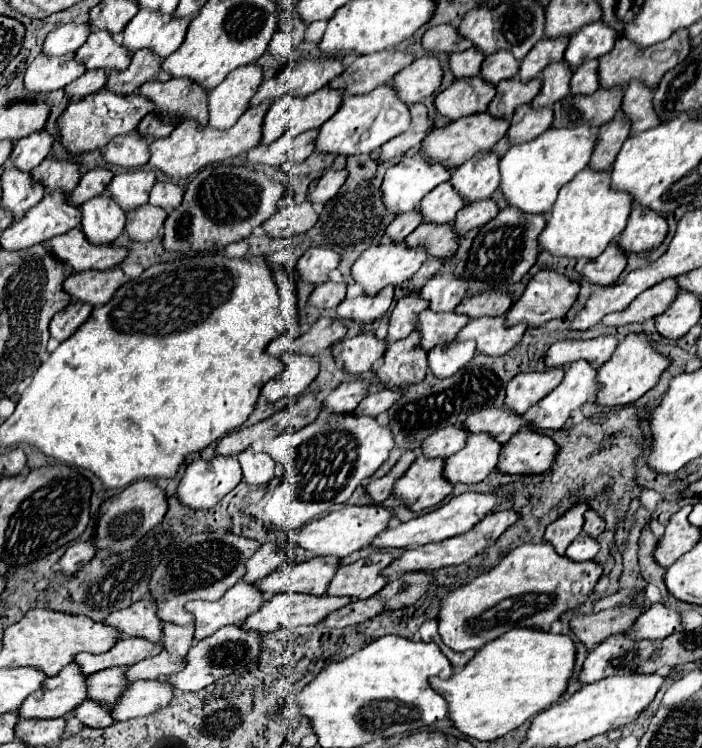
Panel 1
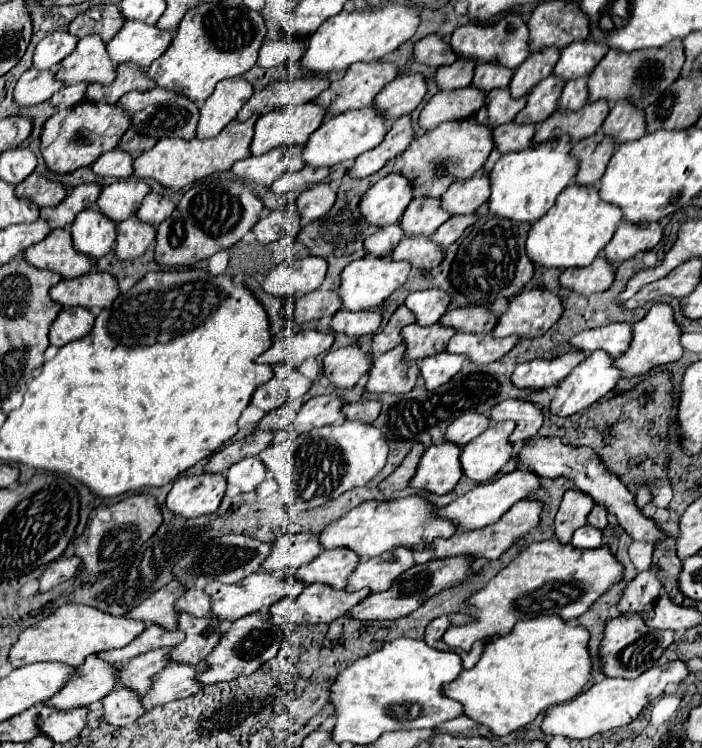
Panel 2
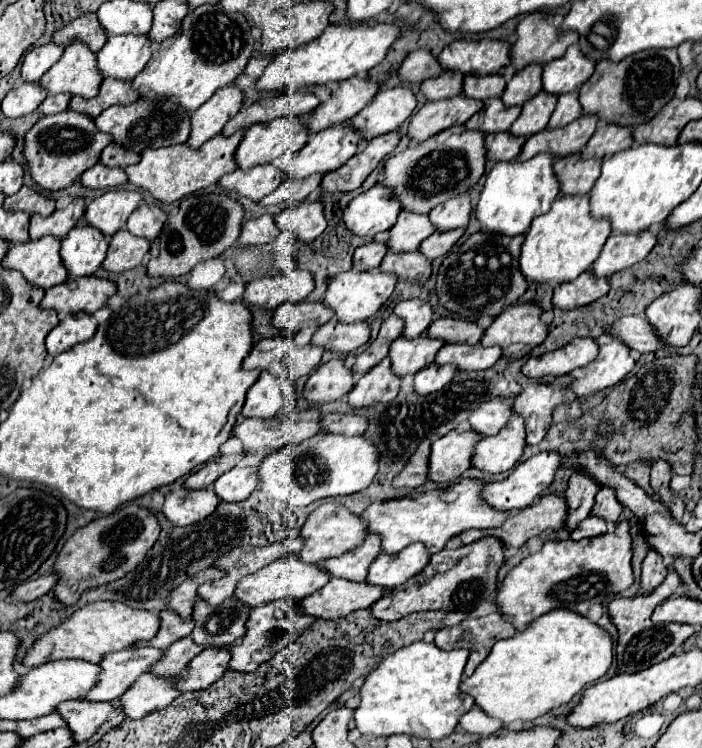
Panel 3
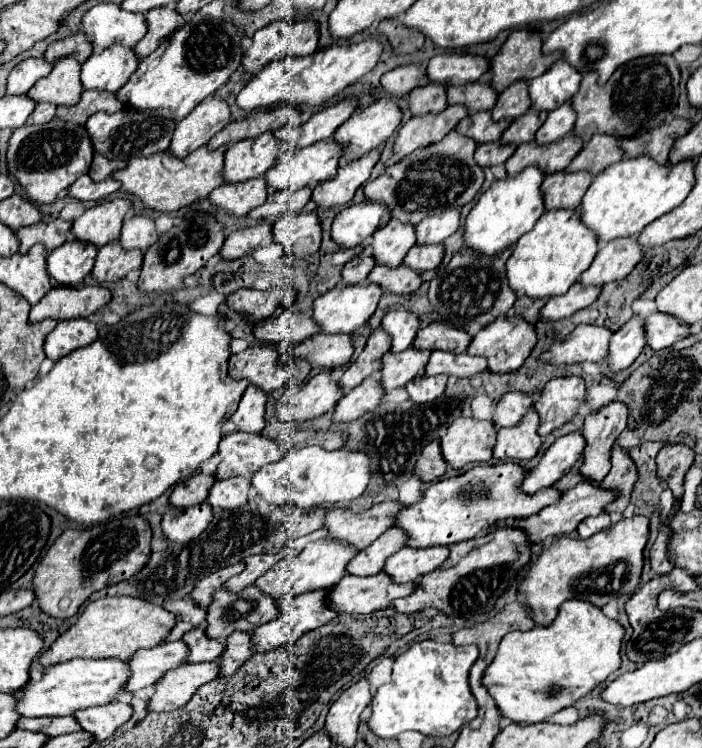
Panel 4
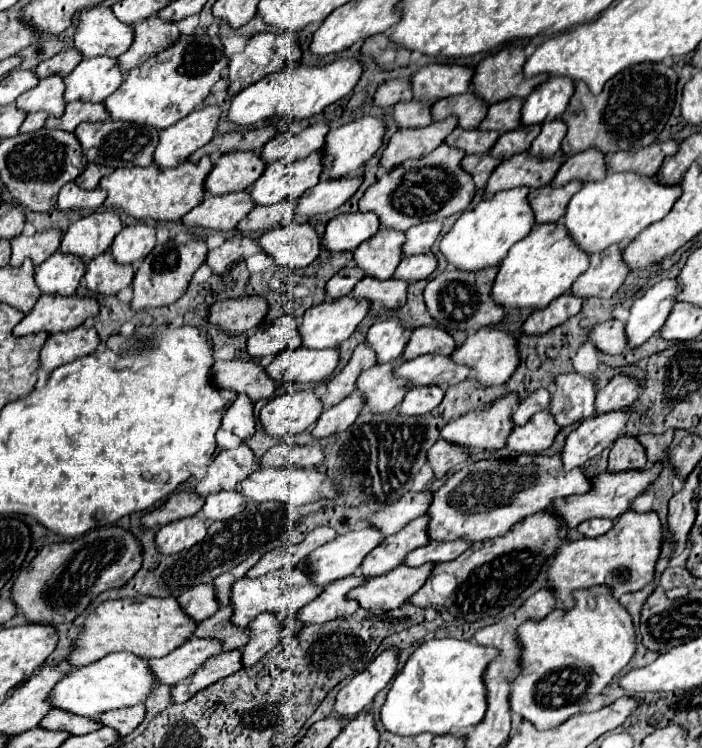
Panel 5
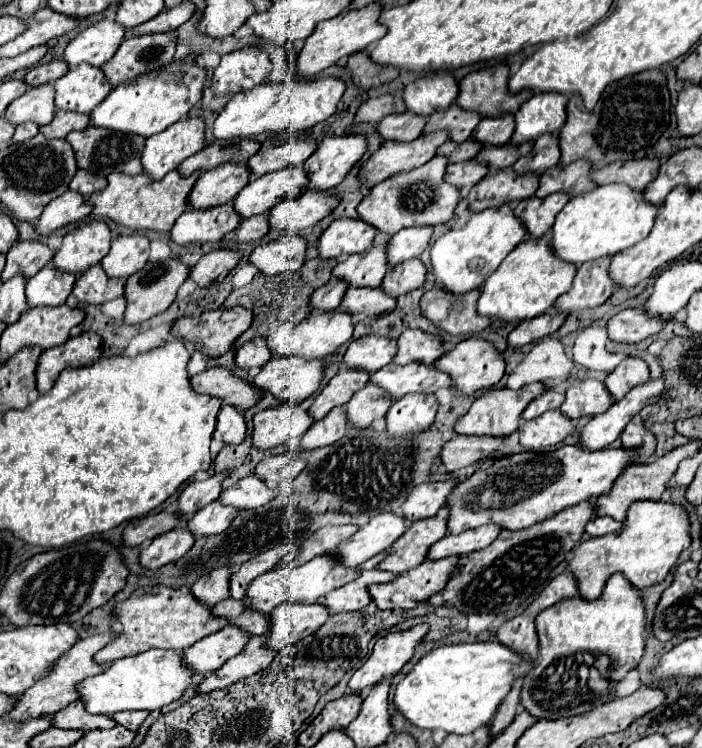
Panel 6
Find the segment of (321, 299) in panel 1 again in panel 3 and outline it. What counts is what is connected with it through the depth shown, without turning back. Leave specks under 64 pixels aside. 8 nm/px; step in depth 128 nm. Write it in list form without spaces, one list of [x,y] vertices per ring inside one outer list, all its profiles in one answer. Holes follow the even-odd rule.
[[[284,302],[274,310],[272,324],[280,330],[298,332],[308,326],[322,326],[334,316],[334,310],[328,308],[324,302]]]

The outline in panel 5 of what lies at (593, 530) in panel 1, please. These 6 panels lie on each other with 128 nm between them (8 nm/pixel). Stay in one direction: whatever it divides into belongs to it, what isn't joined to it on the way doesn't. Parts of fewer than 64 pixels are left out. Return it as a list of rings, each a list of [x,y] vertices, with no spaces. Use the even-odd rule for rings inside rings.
[[[630,436],[616,438],[608,458],[608,472],[628,472],[644,468],[646,468],[646,450],[638,444],[638,440]]]

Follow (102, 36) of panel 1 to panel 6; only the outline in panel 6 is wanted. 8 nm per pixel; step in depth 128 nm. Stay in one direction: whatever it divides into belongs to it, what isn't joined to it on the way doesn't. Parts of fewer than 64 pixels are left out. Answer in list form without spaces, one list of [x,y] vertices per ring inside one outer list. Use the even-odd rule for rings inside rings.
[[[44,84],[44,86],[28,88],[28,92],[24,96],[16,98],[8,106],[4,116],[12,124],[22,124],[22,122],[34,120],[36,124],[44,126],[44,124],[50,124],[54,114],[56,114],[54,86],[52,84]]]

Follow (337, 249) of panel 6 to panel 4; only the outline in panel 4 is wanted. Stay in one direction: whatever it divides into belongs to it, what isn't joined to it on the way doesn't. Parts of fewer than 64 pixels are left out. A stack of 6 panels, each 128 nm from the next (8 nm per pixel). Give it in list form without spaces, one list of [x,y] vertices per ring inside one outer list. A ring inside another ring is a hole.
[[[364,200],[360,204],[352,204],[336,216],[332,224],[332,238],[344,248],[354,248],[386,226],[390,218],[392,216],[382,202]]]

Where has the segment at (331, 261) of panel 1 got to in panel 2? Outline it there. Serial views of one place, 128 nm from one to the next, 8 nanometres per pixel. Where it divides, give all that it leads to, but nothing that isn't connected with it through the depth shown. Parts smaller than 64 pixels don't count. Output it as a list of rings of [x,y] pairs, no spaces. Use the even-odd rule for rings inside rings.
[[[306,256],[294,264],[276,266],[264,280],[264,290],[274,296],[302,296],[322,286],[328,264],[320,256]]]

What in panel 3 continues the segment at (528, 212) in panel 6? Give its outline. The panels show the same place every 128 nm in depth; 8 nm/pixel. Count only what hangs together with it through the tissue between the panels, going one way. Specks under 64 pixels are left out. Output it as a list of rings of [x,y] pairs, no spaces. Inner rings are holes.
[[[582,152],[558,158],[554,164],[562,194],[588,194],[600,176],[602,160],[584,160]]]

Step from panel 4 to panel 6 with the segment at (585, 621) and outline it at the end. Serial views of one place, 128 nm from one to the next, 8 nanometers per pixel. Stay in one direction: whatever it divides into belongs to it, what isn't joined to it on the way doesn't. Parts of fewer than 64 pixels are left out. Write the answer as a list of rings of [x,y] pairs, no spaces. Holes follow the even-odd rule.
[[[620,574],[608,578],[598,600],[588,602],[576,596],[562,600],[560,604],[554,604],[548,610],[540,612],[536,616],[540,658],[534,672],[524,678],[520,694],[524,710],[528,710],[534,718],[558,720],[584,714],[594,706],[608,702],[608,698],[612,698],[614,694],[616,682],[624,678],[632,668],[636,668],[636,664],[644,654],[644,626],[646,626],[644,604],[636,596],[636,590],[628,586],[628,580],[624,580],[624,576]]]

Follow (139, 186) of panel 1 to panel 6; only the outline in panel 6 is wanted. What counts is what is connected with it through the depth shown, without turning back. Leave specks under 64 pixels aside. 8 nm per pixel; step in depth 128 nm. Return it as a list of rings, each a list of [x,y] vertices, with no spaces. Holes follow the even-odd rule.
[[[92,220],[64,236],[60,250],[54,254],[54,264],[60,270],[70,270],[80,276],[108,254],[110,240],[112,236],[108,224],[102,220]]]

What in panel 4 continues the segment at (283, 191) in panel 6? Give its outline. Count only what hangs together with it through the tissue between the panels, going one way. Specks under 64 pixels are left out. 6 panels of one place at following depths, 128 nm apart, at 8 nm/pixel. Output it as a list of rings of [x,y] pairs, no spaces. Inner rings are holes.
[[[330,136],[300,152],[282,154],[276,166],[264,174],[264,178],[274,190],[296,190],[308,184],[314,186],[336,176],[342,154],[344,148],[334,140],[334,136]]]

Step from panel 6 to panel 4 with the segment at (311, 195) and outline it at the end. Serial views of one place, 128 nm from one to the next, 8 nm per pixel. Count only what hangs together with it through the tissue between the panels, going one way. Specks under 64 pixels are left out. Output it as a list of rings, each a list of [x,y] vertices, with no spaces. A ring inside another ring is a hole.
[[[374,148],[362,158],[342,164],[334,178],[316,184],[312,192],[312,200],[318,206],[326,206],[326,208],[336,204],[348,204],[354,198],[354,192],[370,178],[370,170],[380,160],[380,152],[382,152],[380,148]]]

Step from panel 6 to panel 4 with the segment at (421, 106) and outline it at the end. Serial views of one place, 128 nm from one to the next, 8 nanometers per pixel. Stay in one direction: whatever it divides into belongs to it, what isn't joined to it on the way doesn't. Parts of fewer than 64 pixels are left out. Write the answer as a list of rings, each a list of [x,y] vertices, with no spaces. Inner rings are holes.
[[[436,54],[428,62],[430,82],[442,84],[466,84],[480,80],[482,74],[490,72],[490,60],[474,54]]]

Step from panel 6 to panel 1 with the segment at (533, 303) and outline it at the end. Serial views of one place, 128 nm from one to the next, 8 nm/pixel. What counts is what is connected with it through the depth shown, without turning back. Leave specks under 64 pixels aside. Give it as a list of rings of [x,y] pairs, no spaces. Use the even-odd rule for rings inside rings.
[[[586,166],[560,190],[560,196],[548,214],[548,224],[540,234],[540,248],[554,256],[596,258],[626,228],[630,210],[632,196],[628,192],[612,190],[610,170],[598,172]]]

